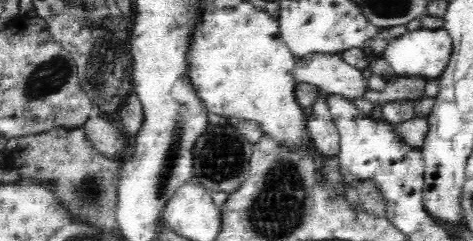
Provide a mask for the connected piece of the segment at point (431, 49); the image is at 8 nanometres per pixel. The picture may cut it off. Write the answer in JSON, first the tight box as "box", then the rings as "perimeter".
{"box":[380,27,453,81],"perimeter":[[[444,27],[437,29],[419,28],[406,31],[402,36],[390,38],[384,46],[380,58],[384,59],[394,71],[394,76],[412,76],[427,81],[438,78],[449,63],[453,51],[453,40]]]}

